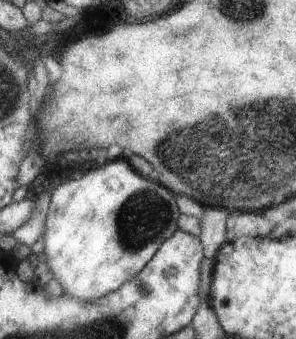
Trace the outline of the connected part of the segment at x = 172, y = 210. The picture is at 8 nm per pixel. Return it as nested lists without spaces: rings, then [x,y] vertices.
[[[124,157],[108,160],[106,164],[98,166],[98,168],[94,167],[86,172],[79,180],[70,180],[58,185],[52,192],[46,215],[45,232],[43,233],[46,264],[48,264],[53,278],[57,279],[57,282],[62,286],[61,292],[72,296],[72,298],[76,298],[76,300],[98,300],[98,298],[102,298],[102,296],[106,296],[110,294],[110,292],[119,290],[122,284],[127,283],[129,280],[132,280],[134,276],[139,275],[139,272],[154,258],[156,251],[159,250],[162,244],[175,234],[177,231],[176,220],[178,220],[178,204],[176,204],[176,200],[174,200],[174,196],[172,196],[170,190],[166,190],[164,186],[160,186],[158,181],[150,182],[150,180],[142,178],[140,174],[136,174],[136,172],[130,168],[129,160]]]

